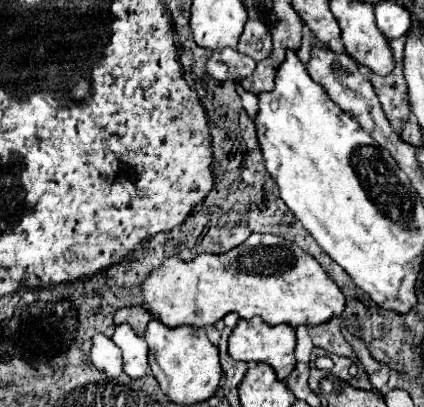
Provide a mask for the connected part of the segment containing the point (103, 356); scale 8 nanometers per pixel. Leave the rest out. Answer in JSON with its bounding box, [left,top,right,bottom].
[90,334,122,376]

